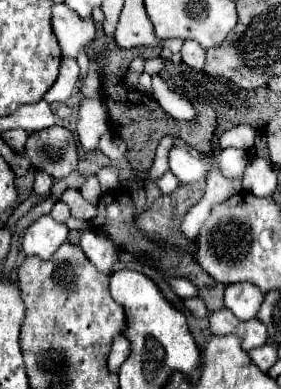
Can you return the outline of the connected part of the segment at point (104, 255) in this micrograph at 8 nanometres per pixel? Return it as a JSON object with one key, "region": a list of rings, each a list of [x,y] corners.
{"region":[[[86,231],[80,239],[80,247],[92,261],[92,265],[100,269],[100,273],[104,275],[112,273],[112,265],[118,261],[118,249],[104,233]]]}

